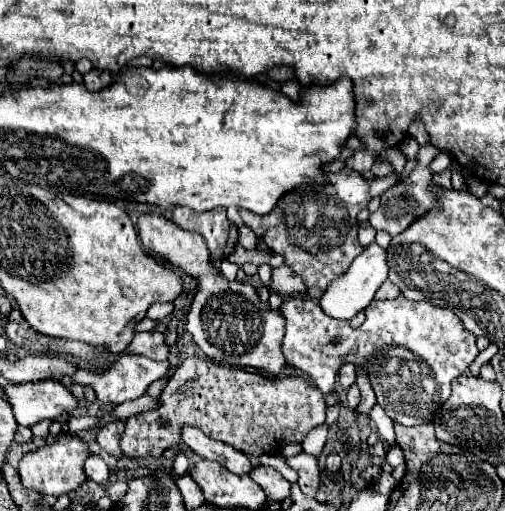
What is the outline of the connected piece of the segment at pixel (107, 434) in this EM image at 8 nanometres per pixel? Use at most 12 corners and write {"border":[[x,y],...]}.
{"border":[[125,421],[99,429],[97,443],[113,457],[121,457],[119,437]]}

